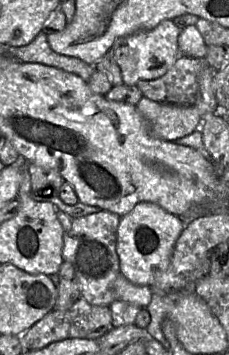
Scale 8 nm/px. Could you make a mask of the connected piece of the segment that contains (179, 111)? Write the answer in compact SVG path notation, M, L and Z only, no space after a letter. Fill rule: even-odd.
M142 97L136 105L151 133L162 140L175 142L200 129L203 117L193 106L163 104Z

